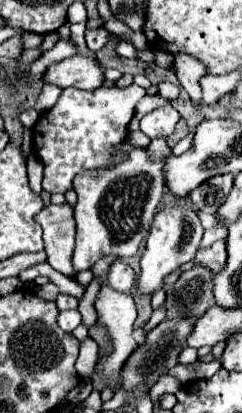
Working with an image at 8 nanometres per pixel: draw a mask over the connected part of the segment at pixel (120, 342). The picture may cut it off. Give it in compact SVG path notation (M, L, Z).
M105 257L105 259L99 259L95 265L93 265L93 273L99 277L101 281L101 293L95 301L95 309L97 309L97 315L99 315L99 323L103 323L109 331L109 337L113 341L113 353L109 357L99 357L99 363L103 363L103 371L101 371L101 379L105 385L109 385L111 381L115 381L119 385L119 371L123 367L123 363L127 361L127 357L131 355L131 351L137 347L137 341L133 337L133 323L137 319L137 309L135 309L135 303L133 303L133 297L129 293L119 293L119 291L113 291L113 289L107 289L105 285L105 273L109 269L109 265L115 261L115 257Z

